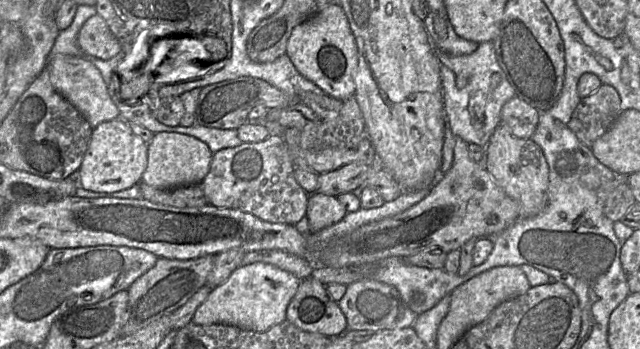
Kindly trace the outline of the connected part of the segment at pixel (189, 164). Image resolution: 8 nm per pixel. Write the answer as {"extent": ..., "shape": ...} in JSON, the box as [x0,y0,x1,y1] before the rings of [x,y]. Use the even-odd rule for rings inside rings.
{"extent":[142,133,213,189],"shape":[[[156,133],[148,143],[148,162],[142,182],[162,189],[199,184],[209,171],[213,153],[208,146],[188,135]]]}

